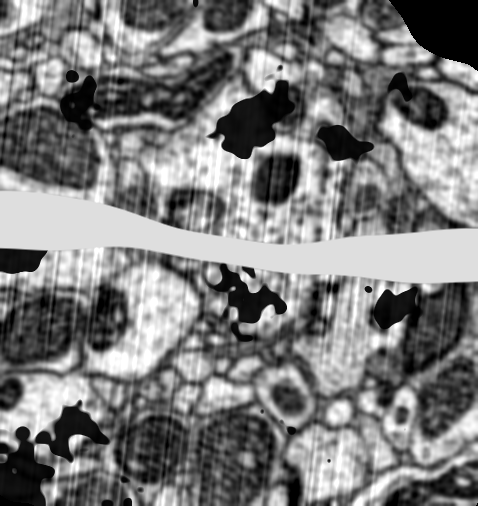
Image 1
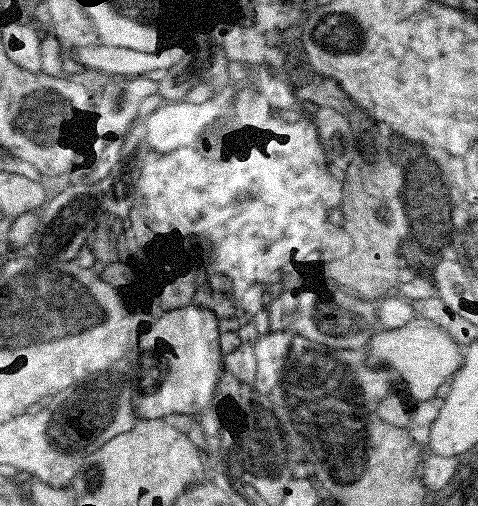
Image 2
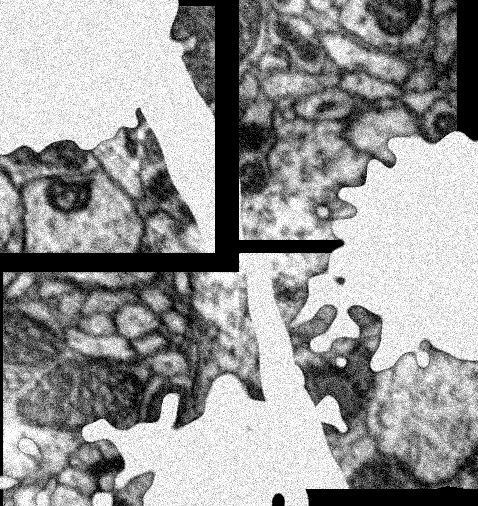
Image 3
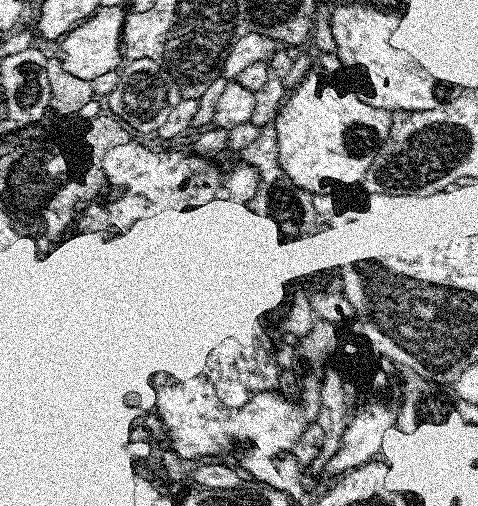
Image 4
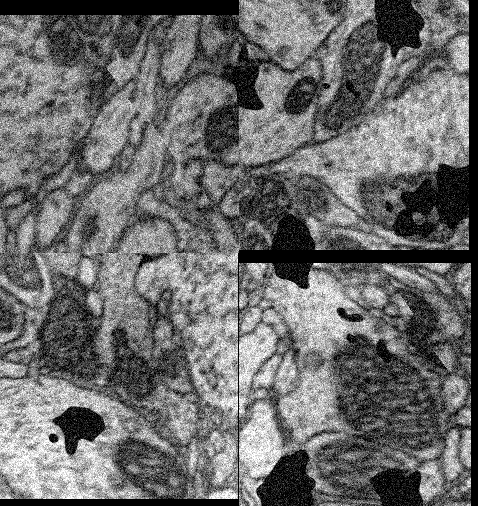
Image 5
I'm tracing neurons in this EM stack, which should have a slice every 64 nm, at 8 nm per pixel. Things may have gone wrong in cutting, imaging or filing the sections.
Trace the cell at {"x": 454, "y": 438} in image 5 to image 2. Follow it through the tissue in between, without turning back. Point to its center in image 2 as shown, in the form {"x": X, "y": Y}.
{"x": 262, "y": 319}

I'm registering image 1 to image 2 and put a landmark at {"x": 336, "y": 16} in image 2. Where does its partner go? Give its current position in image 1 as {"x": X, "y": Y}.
{"x": 436, "y": 98}

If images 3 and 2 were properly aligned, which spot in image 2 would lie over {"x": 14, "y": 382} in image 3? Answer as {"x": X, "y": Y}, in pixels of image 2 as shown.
{"x": 309, "y": 473}

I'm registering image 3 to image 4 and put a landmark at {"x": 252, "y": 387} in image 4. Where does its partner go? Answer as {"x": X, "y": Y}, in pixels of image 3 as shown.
{"x": 335, "y": 149}

